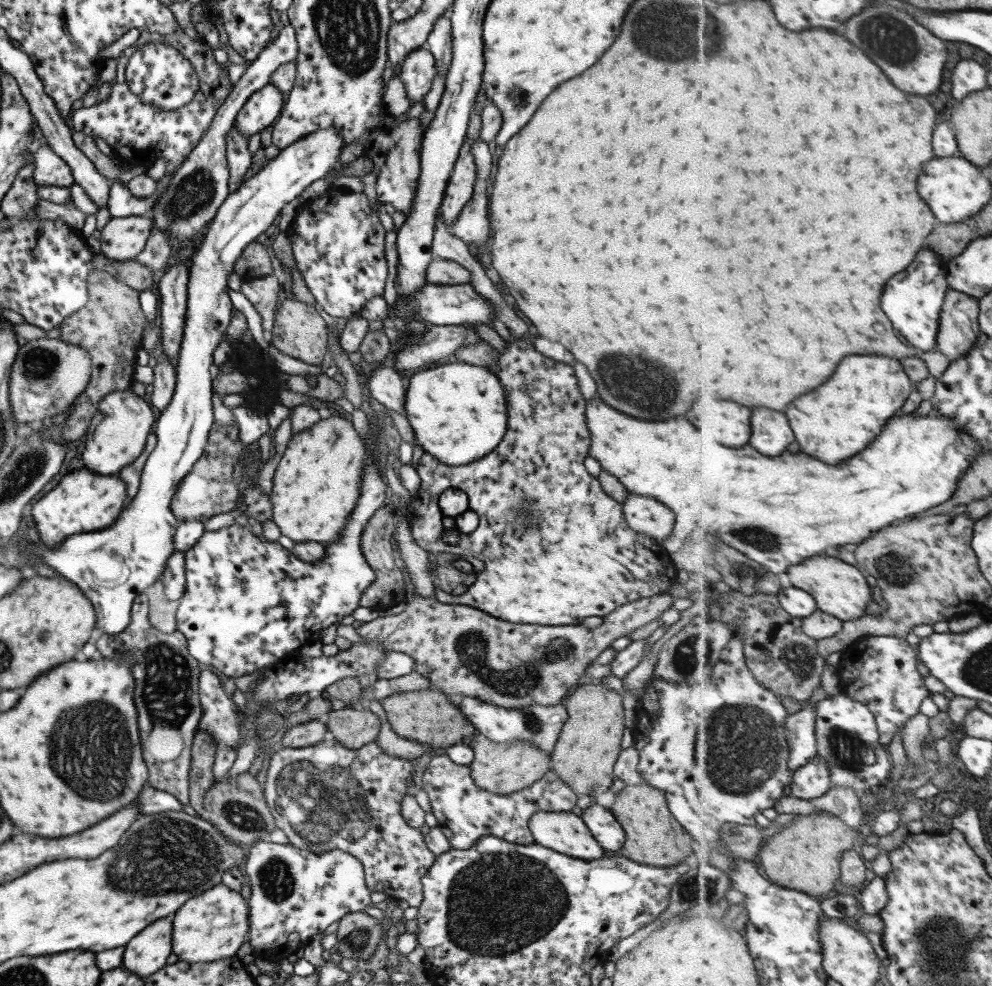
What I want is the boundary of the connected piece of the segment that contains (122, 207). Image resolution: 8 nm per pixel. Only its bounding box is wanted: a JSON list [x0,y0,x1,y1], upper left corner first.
[106,173,174,219]

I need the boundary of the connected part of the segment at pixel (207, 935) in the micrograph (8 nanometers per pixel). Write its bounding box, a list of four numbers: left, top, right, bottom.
[171,885,248,963]

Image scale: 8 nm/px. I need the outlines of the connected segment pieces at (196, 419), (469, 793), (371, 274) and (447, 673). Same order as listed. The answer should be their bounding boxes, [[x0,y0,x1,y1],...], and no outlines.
[[24,128,345,636],[421,755,577,850],[285,192,387,319],[355,593,677,710]]

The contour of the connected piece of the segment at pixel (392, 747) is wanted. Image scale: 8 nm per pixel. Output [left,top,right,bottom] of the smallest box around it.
[366,700,431,762]

